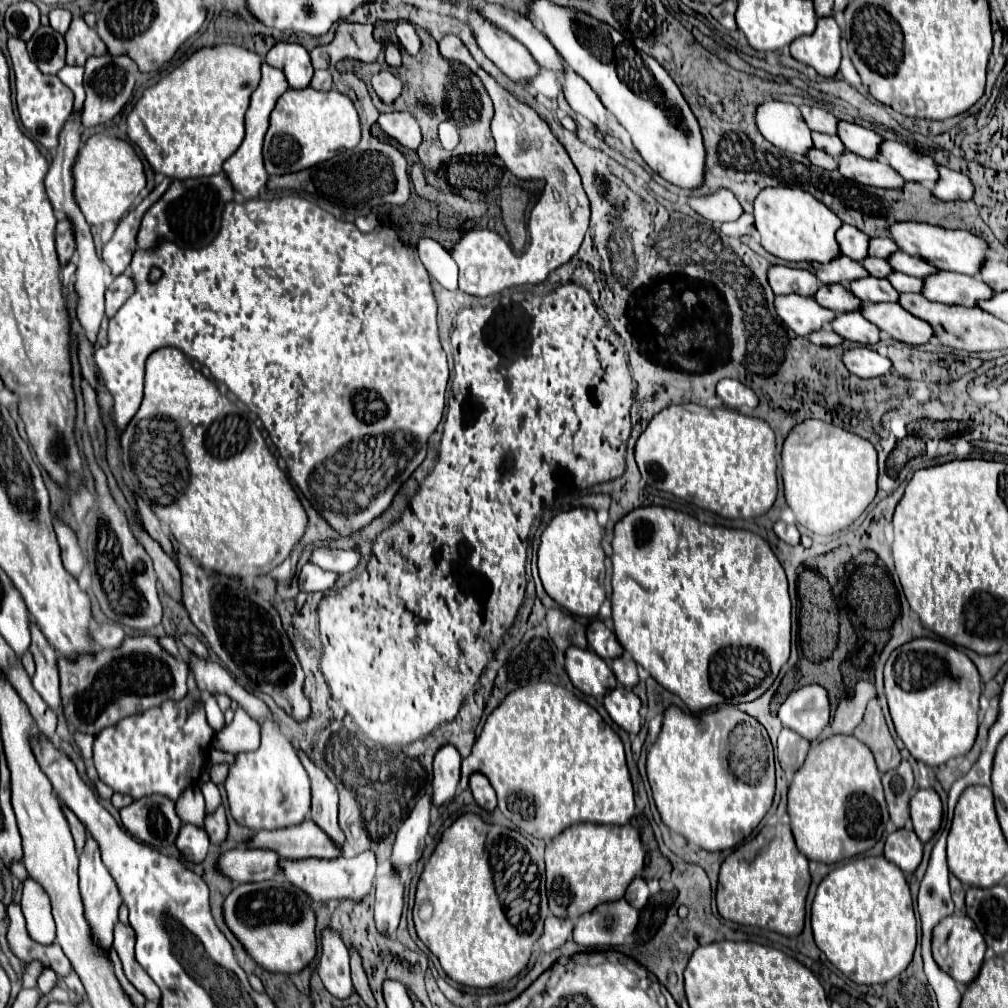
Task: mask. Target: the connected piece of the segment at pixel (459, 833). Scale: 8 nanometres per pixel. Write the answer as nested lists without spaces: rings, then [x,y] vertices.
[[[463,814],[461,818],[453,822],[451,828],[443,832],[435,852],[431,854],[419,878],[415,908],[413,908],[413,920],[415,920],[415,928],[421,942],[439,958],[441,968],[451,980],[471,988],[493,988],[521,974],[531,958],[533,944],[539,940],[543,932],[541,924],[537,924],[537,928],[531,934],[525,934],[525,932],[521,934],[517,932],[517,928],[509,924],[505,910],[499,902],[499,896],[495,892],[493,868],[491,868],[489,852],[485,844],[489,830],[491,826],[485,824],[477,814]]]

